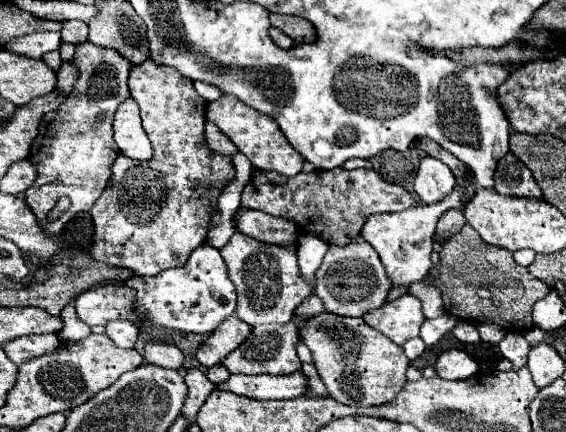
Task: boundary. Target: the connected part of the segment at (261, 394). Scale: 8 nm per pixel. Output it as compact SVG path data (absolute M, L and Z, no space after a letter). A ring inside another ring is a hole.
M303 372L297 374L289 374L289 378L281 378L281 376L229 376L225 382L217 384L217 390L225 390L225 392L233 392L237 396L247 396L247 398L255 398L255 400L285 400L285 398L293 398L293 396L301 396L305 394L305 376Z

